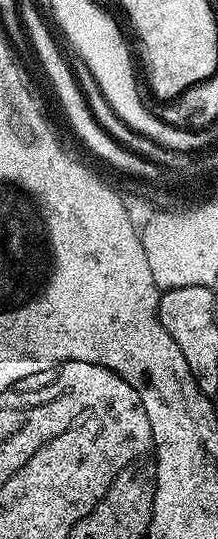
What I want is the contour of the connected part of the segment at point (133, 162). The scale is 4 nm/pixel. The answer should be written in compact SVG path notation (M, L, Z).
M33 24L27 25L26 27L28 38L40 62L40 66L48 78L48 82L66 116L67 122L70 124L71 130L79 139L76 140L95 159L98 159L99 161L102 159L108 162L112 167L130 176L136 176L148 182L158 182L163 178L163 176L166 176L164 168L141 156L141 154L137 154L137 152L124 147L109 136L101 126L99 126L89 108L89 104L85 100L85 96L83 96L83 92L75 75L70 70L69 61L65 57L62 58L56 52L56 46L52 42L52 38L54 38L53 33L48 31L45 27L35 26Z

